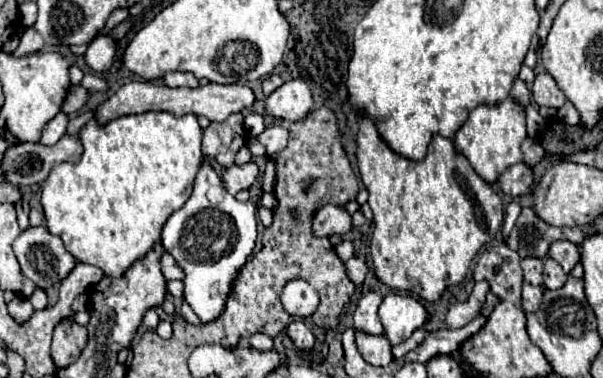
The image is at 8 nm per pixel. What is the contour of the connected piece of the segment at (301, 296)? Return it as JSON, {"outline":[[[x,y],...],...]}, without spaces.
{"outline":[[[291,280],[281,292],[281,302],[293,318],[307,318],[317,310],[319,294],[309,282]]]}

